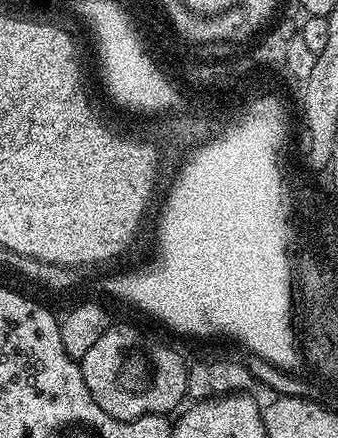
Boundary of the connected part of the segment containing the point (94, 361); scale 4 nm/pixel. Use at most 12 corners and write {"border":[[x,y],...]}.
{"border":[[130,323],[80,360],[114,419],[166,415],[187,398],[188,363]]}

